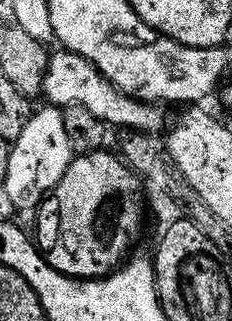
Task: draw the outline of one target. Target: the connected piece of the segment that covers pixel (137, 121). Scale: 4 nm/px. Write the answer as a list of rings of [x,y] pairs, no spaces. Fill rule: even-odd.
[[[56,49],[47,61],[47,71],[43,77],[42,97],[50,105],[57,107],[80,106],[89,108],[108,127],[128,126],[131,132],[159,132],[164,129],[163,114],[158,105],[133,98],[121,93],[109,79],[89,60],[77,56],[71,50]]]

